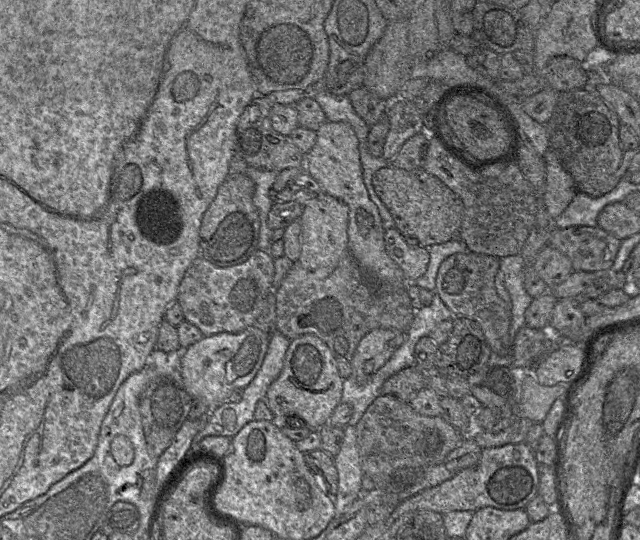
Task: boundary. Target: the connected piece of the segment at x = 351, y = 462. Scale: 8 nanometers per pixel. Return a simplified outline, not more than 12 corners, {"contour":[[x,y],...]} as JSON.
{"contour":[[356,426],[344,427],[333,460],[340,514],[362,495]]}

